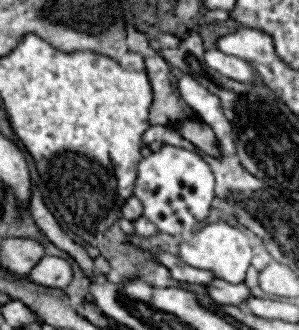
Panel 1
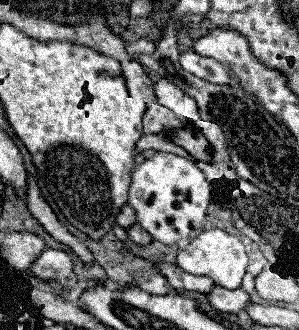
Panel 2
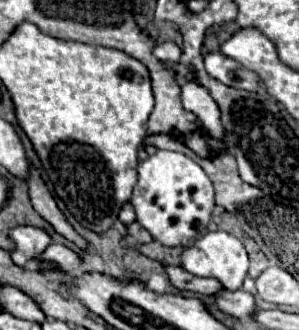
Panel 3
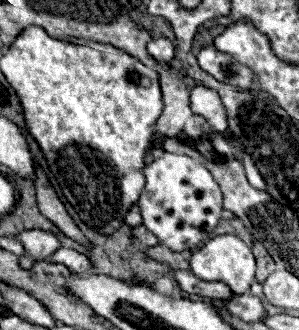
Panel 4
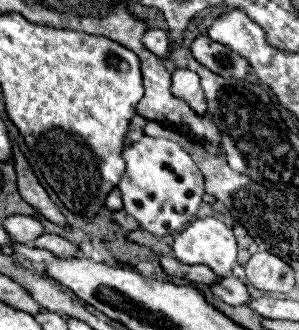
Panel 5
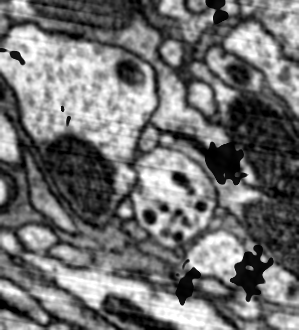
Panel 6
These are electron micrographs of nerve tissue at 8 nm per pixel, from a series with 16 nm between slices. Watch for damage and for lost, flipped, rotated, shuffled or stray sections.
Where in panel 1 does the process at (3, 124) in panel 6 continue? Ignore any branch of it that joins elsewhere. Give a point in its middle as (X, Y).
(4, 157)

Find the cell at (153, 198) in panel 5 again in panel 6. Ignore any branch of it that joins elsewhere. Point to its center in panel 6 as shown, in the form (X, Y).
(174, 200)

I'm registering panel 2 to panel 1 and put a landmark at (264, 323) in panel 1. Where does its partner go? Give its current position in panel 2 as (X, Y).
(262, 328)

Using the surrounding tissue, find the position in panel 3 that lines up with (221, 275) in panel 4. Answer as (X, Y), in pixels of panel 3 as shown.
(214, 271)

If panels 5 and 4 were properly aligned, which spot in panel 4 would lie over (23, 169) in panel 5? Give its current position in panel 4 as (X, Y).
(42, 183)

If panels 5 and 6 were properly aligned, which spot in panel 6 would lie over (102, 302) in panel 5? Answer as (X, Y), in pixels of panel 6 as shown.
(112, 313)

